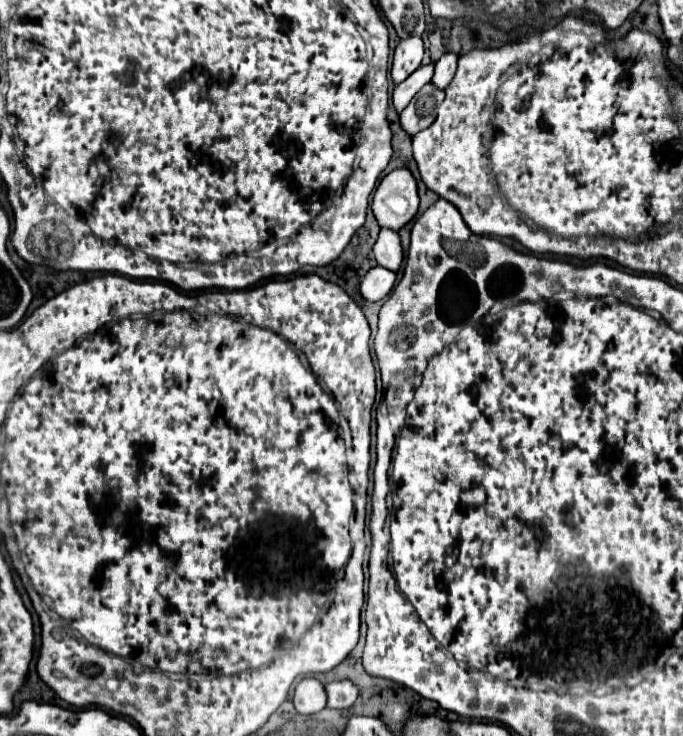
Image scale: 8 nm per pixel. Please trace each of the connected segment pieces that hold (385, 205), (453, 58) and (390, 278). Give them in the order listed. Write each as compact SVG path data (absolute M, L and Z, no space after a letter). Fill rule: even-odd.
M397 168L383 176L379 182L373 202L373 214L383 228L399 230L411 222L419 208L417 180L409 168Z
M447 52L445 56L441 56L435 64L435 74L433 74L433 84L439 88L447 88L455 76L457 70L457 54L455 52Z
M375 266L361 280L361 296L365 300L369 300L369 302L383 300L391 292L395 280L397 280L397 274L395 272L387 270L383 266Z

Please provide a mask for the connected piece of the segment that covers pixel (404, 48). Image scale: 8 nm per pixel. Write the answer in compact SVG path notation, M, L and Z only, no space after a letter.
M405 38L397 44L393 54L391 78L395 84L403 82L413 70L421 66L423 60L423 40L421 38Z

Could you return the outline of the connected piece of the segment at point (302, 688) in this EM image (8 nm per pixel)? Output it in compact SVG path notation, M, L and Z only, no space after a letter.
M303 678L295 686L295 696L293 696L295 710L299 714L317 714L327 706L327 692L323 682L317 678Z

